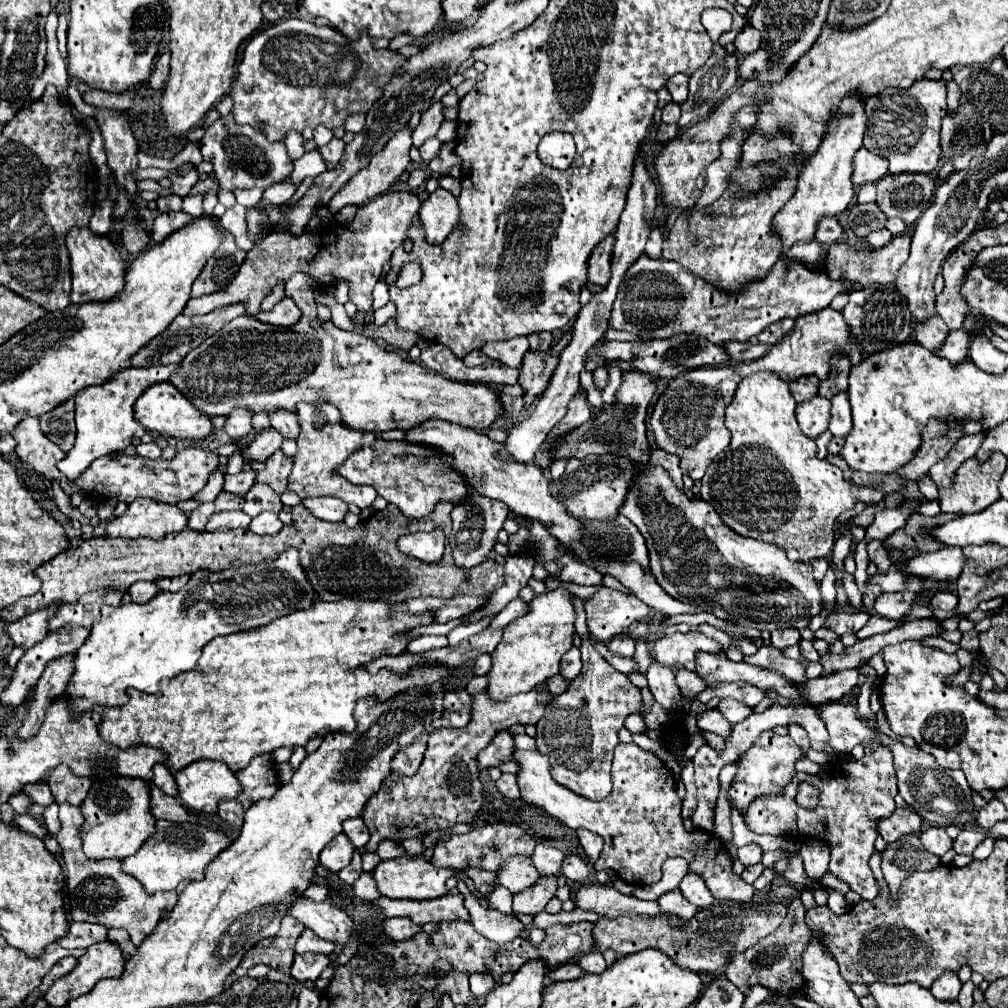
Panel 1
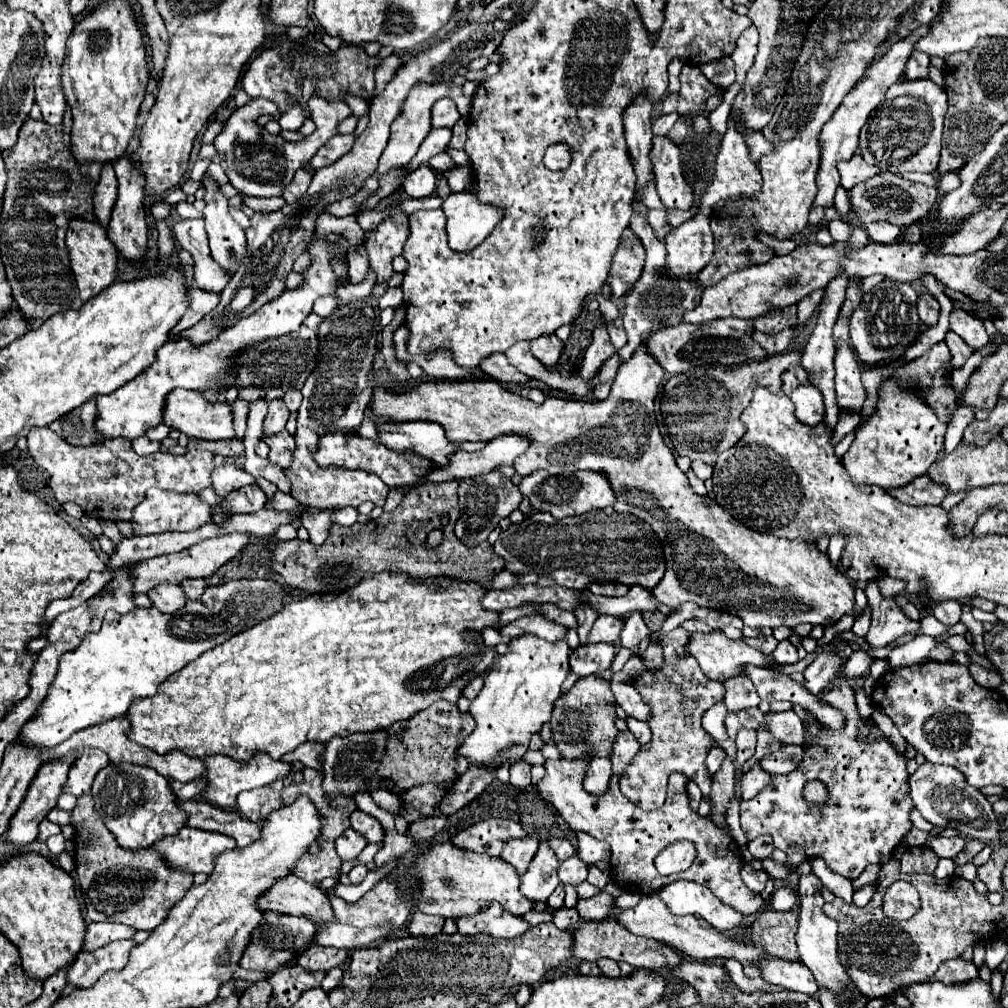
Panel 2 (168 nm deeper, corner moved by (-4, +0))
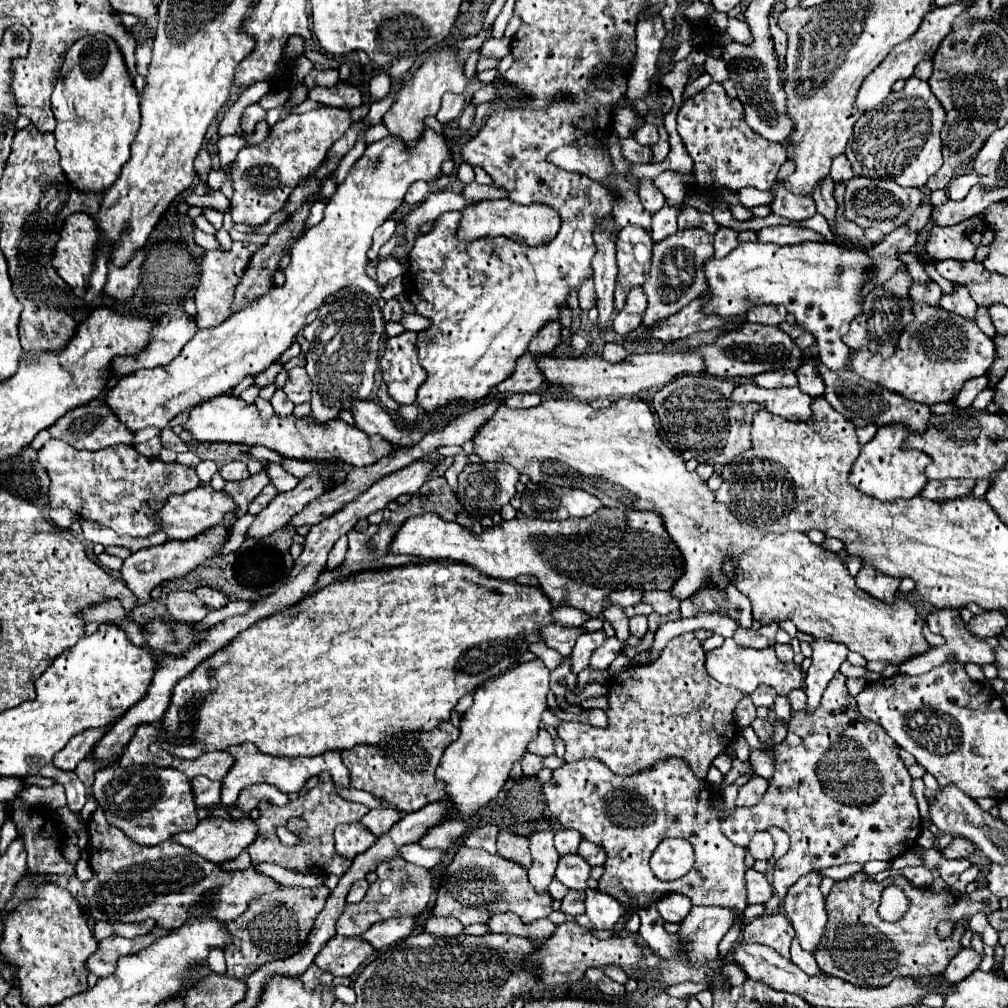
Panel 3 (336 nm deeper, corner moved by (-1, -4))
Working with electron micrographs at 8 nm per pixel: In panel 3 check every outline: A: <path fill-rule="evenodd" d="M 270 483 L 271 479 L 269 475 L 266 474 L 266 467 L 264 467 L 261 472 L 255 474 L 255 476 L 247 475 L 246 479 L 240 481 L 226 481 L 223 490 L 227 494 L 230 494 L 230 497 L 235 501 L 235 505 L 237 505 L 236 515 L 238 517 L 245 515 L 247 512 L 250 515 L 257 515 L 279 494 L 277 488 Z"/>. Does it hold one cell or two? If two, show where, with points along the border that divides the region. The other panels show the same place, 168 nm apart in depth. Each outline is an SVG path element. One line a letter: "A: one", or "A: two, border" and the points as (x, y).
A: two, border (269, 484), (250, 502), (247, 508), (248, 511)

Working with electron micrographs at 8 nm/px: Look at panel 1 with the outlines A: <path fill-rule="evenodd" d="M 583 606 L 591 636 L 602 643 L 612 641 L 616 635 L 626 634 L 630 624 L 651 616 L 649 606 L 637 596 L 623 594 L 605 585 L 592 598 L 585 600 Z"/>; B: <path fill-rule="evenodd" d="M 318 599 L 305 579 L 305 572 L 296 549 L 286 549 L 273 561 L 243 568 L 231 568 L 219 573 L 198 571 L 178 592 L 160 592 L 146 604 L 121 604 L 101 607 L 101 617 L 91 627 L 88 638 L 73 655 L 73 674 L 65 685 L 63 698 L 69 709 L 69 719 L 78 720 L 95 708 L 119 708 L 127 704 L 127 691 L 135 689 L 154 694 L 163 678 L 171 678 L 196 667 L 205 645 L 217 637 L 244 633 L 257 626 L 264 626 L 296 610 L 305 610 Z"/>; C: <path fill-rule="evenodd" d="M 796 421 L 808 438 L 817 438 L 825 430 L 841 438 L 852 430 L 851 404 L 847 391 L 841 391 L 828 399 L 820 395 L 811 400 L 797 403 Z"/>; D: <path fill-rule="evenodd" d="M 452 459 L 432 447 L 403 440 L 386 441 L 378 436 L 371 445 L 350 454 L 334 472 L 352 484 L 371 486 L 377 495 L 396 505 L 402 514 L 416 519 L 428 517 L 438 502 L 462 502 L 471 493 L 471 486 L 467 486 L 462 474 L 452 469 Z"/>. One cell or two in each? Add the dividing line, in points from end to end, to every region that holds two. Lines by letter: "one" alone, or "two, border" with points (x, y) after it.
A: one
B: one
C: two, border (829, 399), (829, 414), (828, 429)
D: one

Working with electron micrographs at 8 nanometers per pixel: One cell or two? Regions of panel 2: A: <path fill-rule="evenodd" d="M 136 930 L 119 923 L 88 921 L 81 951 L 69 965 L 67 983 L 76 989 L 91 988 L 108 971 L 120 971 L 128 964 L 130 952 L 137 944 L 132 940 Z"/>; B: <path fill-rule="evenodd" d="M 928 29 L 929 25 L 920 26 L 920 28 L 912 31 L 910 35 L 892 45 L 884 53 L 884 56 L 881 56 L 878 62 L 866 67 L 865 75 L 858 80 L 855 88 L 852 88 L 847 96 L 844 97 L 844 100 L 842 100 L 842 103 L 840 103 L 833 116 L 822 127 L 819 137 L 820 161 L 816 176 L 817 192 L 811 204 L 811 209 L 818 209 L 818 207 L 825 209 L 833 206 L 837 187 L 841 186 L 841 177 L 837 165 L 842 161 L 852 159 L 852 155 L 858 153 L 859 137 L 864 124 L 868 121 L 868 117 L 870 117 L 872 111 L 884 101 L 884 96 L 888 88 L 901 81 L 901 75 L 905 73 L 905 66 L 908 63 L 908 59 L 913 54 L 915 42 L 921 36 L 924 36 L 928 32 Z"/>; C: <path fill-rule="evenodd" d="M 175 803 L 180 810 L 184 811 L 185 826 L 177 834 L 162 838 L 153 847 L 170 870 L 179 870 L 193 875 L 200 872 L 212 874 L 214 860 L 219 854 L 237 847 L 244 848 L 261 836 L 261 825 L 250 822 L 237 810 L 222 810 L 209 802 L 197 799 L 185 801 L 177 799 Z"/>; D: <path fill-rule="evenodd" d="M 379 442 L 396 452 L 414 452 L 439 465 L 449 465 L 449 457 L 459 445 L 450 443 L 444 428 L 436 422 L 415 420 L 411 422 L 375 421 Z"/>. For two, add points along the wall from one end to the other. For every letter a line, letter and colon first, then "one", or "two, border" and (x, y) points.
A: two, border (131, 939), (115, 939), (96, 949), (81, 950)
B: one
C: two, border (185, 825), (209, 831), (218, 831), (228, 835), (237, 846)
D: one

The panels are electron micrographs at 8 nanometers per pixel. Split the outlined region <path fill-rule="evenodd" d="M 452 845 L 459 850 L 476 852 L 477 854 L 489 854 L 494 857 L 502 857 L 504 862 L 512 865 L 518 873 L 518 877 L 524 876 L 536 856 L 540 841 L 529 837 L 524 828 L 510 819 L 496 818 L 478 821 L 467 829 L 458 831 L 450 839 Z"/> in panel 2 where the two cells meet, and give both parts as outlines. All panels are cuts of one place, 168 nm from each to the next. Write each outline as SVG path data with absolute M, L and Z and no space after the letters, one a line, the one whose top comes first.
M496 818L478 821L458 831L450 841L456 849L501 857L509 840L529 837L524 828L510 819Z
M525 837L509 840L502 849L501 857L504 862L512 865L516 869L518 877L521 877L526 874L539 846L540 841L536 838Z

